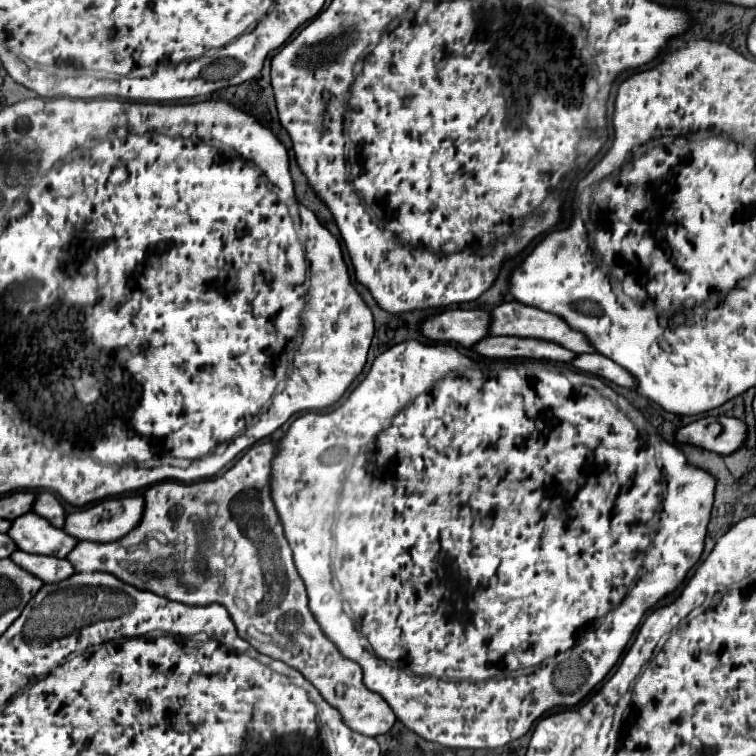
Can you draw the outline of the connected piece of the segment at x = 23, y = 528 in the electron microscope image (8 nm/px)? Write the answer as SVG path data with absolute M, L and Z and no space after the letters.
M26 513L12 521L12 529L8 535L16 541L18 549L26 553L38 555L54 555L54 557L68 557L68 553L76 547L76 537L70 537L64 529L56 529L52 523L44 521L44 517Z

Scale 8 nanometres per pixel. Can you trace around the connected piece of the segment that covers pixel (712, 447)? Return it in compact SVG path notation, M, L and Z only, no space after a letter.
M704 417L676 433L680 443L692 443L718 455L736 453L746 443L746 437L746 423L734 417Z

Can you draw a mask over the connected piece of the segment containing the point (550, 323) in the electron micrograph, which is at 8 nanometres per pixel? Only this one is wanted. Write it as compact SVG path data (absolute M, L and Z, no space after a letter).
M510 301L510 303L502 303L496 309L492 309L492 325L490 325L490 335L516 335L516 337L536 337L536 339L546 339L546 341L554 341L558 345L564 345L566 349L572 349L574 353L582 355L582 353L596 353L596 349L592 347L592 343L588 341L588 337L580 331L574 331L572 327L568 327L568 323L548 311L518 303L518 301Z

